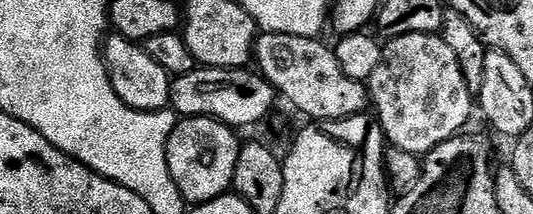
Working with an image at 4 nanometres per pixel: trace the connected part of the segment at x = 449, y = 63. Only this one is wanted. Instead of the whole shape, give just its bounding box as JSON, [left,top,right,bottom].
[368,33,476,155]

